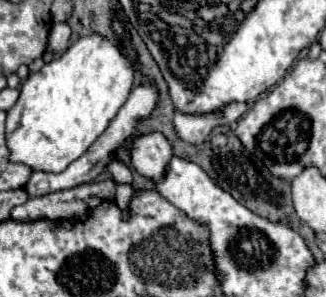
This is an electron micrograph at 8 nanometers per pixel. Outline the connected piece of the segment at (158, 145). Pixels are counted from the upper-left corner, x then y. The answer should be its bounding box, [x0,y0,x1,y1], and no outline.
[131,132,173,180]

